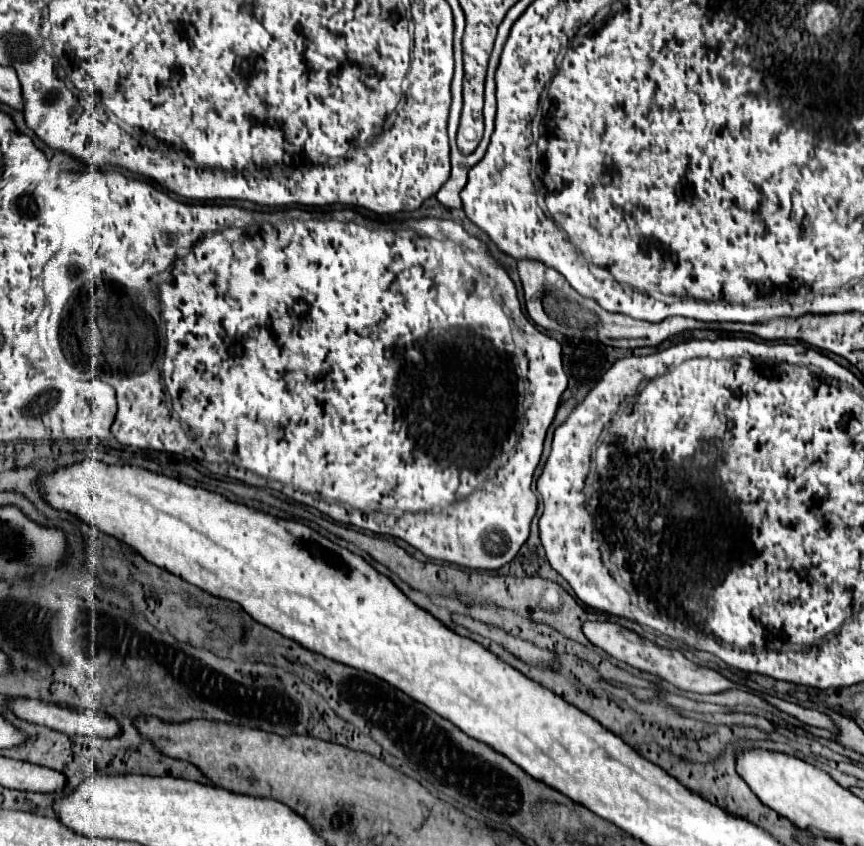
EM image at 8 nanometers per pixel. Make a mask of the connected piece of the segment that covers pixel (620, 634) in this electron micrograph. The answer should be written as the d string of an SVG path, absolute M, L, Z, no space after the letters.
M586 622L582 630L584 630L584 636L594 646L602 648L612 658L616 658L616 660L620 660L620 662L624 662L624 664L628 664L632 668L638 668L642 672L660 676L662 680L674 684L680 690L714 694L714 692L724 692L724 690L730 690L730 688L740 688L738 684L730 682L728 678L724 678L722 674L718 674L716 670L710 670L710 668L704 668L704 666L698 666L698 664L690 662L688 658L684 658L682 652L670 650L670 648L660 648L654 642L650 642L646 638L640 638L636 632L632 632L628 628L622 628L618 624L612 624L612 622Z

